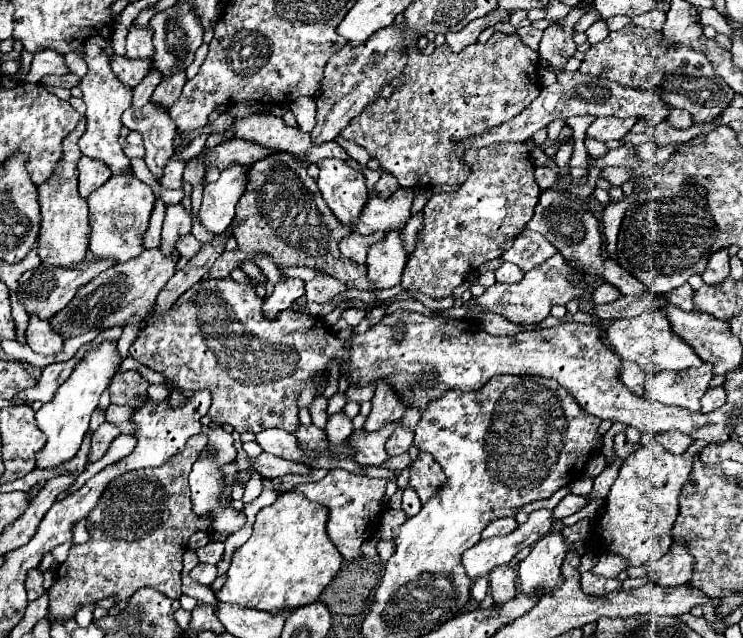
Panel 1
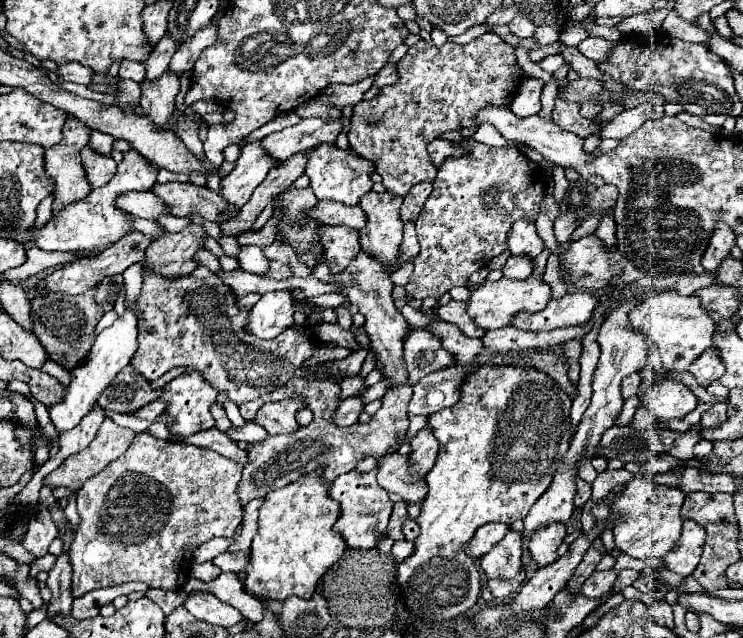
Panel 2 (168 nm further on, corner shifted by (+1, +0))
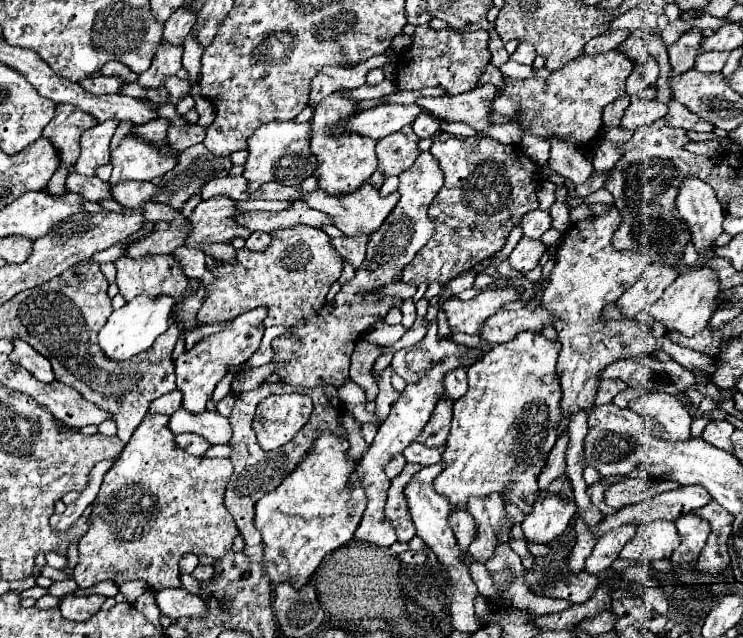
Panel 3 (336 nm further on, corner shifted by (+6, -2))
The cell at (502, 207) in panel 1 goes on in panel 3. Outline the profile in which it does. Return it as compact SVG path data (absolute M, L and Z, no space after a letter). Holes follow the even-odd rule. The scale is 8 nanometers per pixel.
M439 132L433 136L433 146L429 152L441 164L445 184L429 206L429 216L433 218L435 234L415 254L411 264L405 266L403 282L413 282L413 284L441 282L443 286L447 286L447 282L457 278L461 272L467 272L473 266L477 266L481 260L495 256L505 246L511 228L521 222L523 214L539 208L537 188L541 184L541 172L539 172L539 166L533 164L531 158L525 156L525 152L517 144L513 144L513 146L501 144L493 138L479 138L477 136L477 138L463 140L463 138Z

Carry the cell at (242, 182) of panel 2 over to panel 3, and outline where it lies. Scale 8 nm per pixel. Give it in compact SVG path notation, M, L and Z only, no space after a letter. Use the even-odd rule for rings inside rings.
M291 120L269 122L259 130L255 130L255 134L249 138L249 158L243 172L243 176L249 180L249 190L257 190L261 184L273 180L279 184L295 186L297 182L303 182L305 178L313 176L317 160L309 150L309 130L311 130L309 122L295 124Z

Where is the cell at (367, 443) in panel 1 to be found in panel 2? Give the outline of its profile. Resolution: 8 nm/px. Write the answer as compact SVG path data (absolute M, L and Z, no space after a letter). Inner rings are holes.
M394 452L376 458L378 462L378 484L388 492L396 492L406 502L422 502L426 496L424 476L408 474L408 458Z

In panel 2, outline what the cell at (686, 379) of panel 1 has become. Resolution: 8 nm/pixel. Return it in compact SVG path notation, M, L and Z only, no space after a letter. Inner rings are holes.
M664 378L662 382L654 384L648 390L644 398L644 406L652 414L664 420L684 418L688 412L692 412L698 406L698 398L684 382Z

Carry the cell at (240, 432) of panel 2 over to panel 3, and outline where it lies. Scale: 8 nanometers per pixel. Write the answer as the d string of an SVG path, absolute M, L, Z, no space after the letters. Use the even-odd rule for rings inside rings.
M179 408L169 420L169 430L173 434L195 432L209 444L225 444L231 438L231 426L227 418L209 410L205 410L205 414L189 414L185 408Z

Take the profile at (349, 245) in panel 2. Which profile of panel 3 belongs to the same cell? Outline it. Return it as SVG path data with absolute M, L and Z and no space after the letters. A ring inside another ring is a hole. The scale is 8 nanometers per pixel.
M289 226L289 230L275 230L271 234L271 244L261 250L261 252L251 252L247 248L239 248L235 256L235 264L229 262L219 262L217 268L209 268L213 274L213 282L205 284L201 280L191 282L191 292L199 290L201 286L205 288L205 300L197 312L197 322L199 324L221 324L227 320L237 318L243 312L249 312L253 308L265 306L267 316L265 316L265 328L277 324L277 326L293 326L301 318L309 318L317 314L325 306L325 296L331 288L331 284L341 276L343 268L343 258L333 250L329 244L329 236L321 228L309 228L309 226Z

